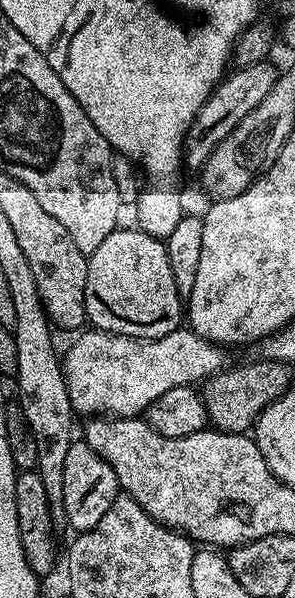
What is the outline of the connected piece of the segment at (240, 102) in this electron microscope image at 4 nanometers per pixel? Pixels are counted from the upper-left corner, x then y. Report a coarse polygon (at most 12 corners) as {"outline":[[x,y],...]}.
{"outline":[[272,61],[234,69],[185,134],[193,172],[259,108],[279,77]]}

